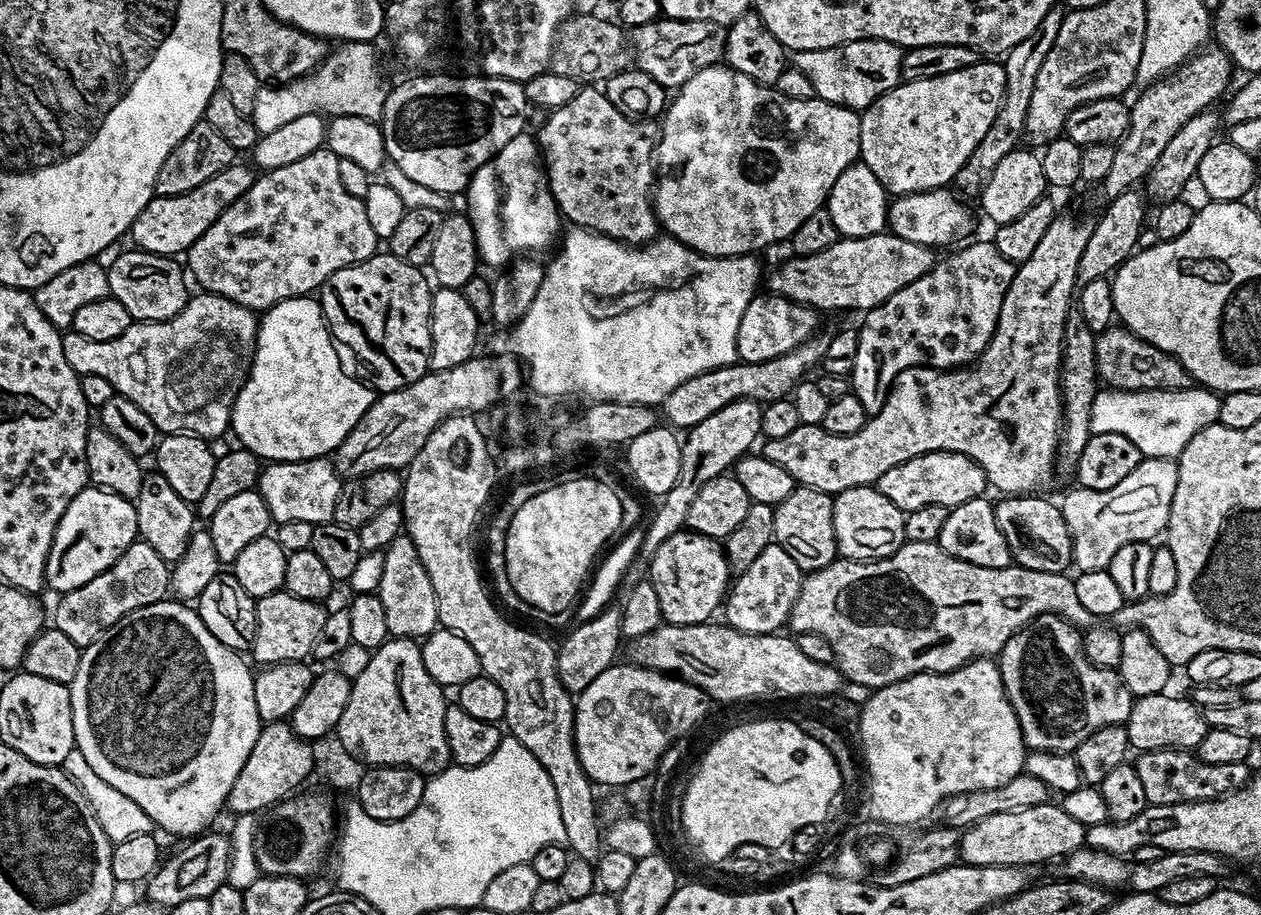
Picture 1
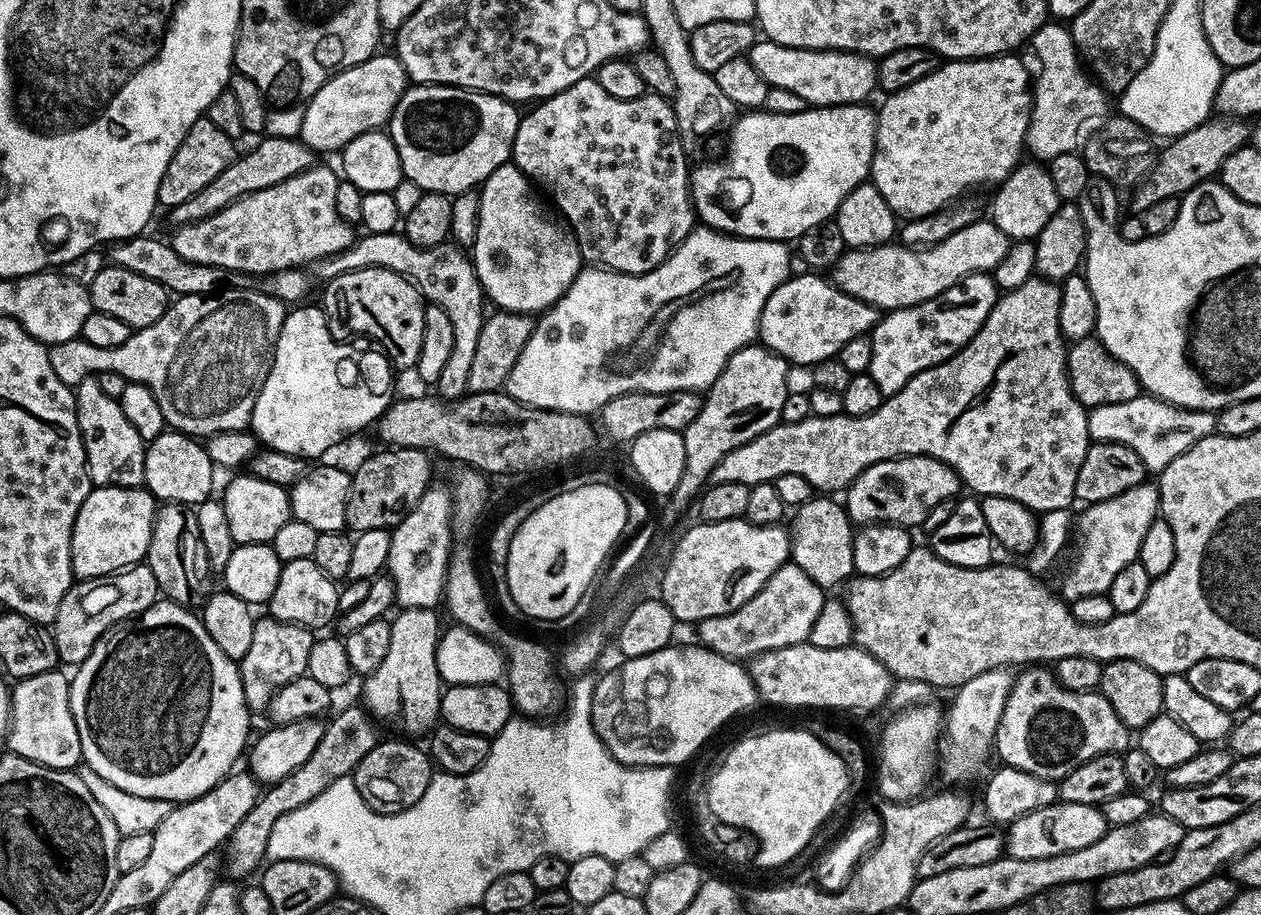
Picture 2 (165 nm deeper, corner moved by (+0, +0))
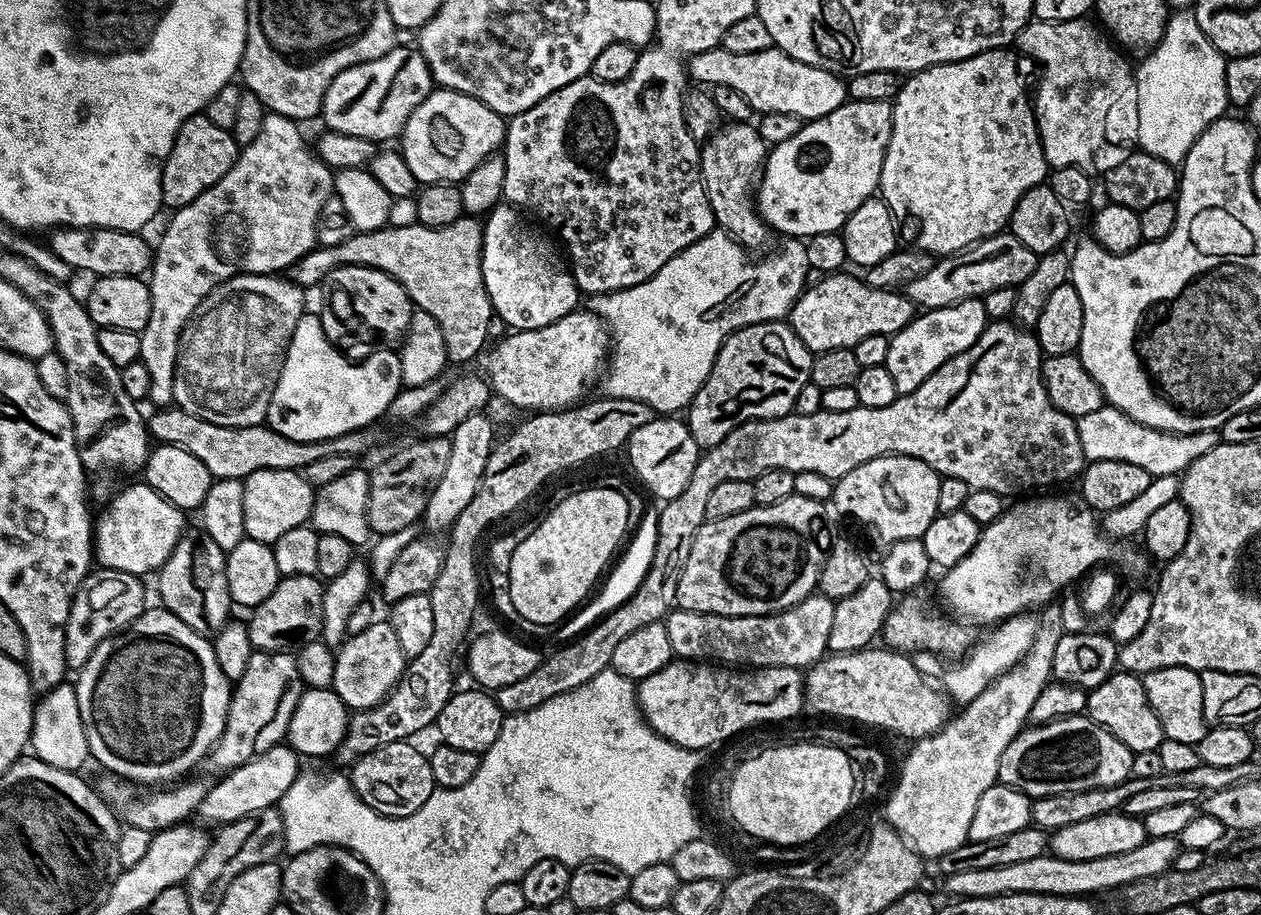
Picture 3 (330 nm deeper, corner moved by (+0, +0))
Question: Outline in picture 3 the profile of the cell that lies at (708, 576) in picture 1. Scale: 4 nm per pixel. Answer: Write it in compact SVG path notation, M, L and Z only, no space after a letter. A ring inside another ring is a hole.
M791 496L782 502L774 502L774 506L757 506L746 510L742 514L734 514L734 518L722 518L721 520L709 520L696 532L694 546L690 546L690 558L686 558L686 566L682 566L682 574L678 578L678 594L676 602L679 607L706 614L718 614L719 616L768 616L771 612L781 612L798 602L802 602L808 596L817 591L820 582L820 571L824 565L824 557L832 547L833 533L828 533L828 524L824 521L825 505L818 500Z

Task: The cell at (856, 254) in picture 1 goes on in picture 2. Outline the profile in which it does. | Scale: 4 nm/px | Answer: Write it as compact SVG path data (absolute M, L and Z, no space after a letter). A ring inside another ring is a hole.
M982 218L946 238L946 242L938 242L929 248L910 248L906 244L899 242L889 242L879 244L873 248L854 248L846 250L842 258L830 270L830 279L836 287L840 288L846 294L874 306L878 310L891 310L893 308L909 308L915 304L926 302L930 298L938 298L942 290L950 290L962 278L966 278L975 272L991 273L992 269L1006 258L1010 247L1010 241L998 226L993 224L991 219Z

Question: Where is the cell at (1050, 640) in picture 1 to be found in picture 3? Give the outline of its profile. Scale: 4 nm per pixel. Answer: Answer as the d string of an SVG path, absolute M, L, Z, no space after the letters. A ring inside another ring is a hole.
M1081 714L1025 727L1024 731L1018 733L1010 742L1010 746L1002 750L996 779L999 783L1024 792L1029 798L1118 786L1132 776L1133 755L1129 748L1122 746L1122 742L1118 742L1118 738L1114 738L1114 734L1098 726L1087 714Z

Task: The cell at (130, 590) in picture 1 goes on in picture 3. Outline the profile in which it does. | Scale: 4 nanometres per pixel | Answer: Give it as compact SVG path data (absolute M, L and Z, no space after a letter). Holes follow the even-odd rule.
M92 570L84 577L76 597L72 600L68 621L64 627L66 662L69 669L79 670L90 658L90 654L108 636L123 632L146 610L144 583L139 576L129 572Z

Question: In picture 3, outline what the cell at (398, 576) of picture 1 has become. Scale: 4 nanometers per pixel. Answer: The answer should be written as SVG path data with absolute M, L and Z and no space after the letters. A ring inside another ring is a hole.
M484 412L470 414L452 431L450 437L450 459L446 462L446 471L442 474L442 482L434 486L434 494L430 494L430 502L426 502L426 510L422 517L432 532L447 533L452 523L470 506L474 494L478 494L482 478L486 474L486 462L494 447L494 421Z

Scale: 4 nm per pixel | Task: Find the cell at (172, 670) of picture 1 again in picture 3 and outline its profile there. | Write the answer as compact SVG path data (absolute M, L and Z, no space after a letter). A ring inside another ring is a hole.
M155 607L145 610L123 632L103 640L79 669L80 677L74 680L74 687L91 759L125 781L164 786L187 777L187 772L199 760L201 763L219 742L226 726L233 685L222 674L222 666L218 666L212 640L199 636L167 608Z

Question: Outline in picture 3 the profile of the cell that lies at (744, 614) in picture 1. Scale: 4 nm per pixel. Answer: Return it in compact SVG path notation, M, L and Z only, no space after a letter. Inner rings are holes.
M813 594L802 602L768 616L719 616L677 607L664 620L673 657L689 662L715 662L720 666L799 668L807 670L828 652L830 625L836 605Z

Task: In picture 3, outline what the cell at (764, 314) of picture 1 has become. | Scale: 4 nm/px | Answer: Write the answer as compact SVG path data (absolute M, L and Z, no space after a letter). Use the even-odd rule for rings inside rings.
M841 270L821 275L817 284L812 282L805 287L804 293L788 311L787 324L814 354L853 348L862 342L862 338L870 338L870 334L882 334L891 338L918 315L916 305L903 291L872 288L859 275L847 276L846 273L847 271Z

